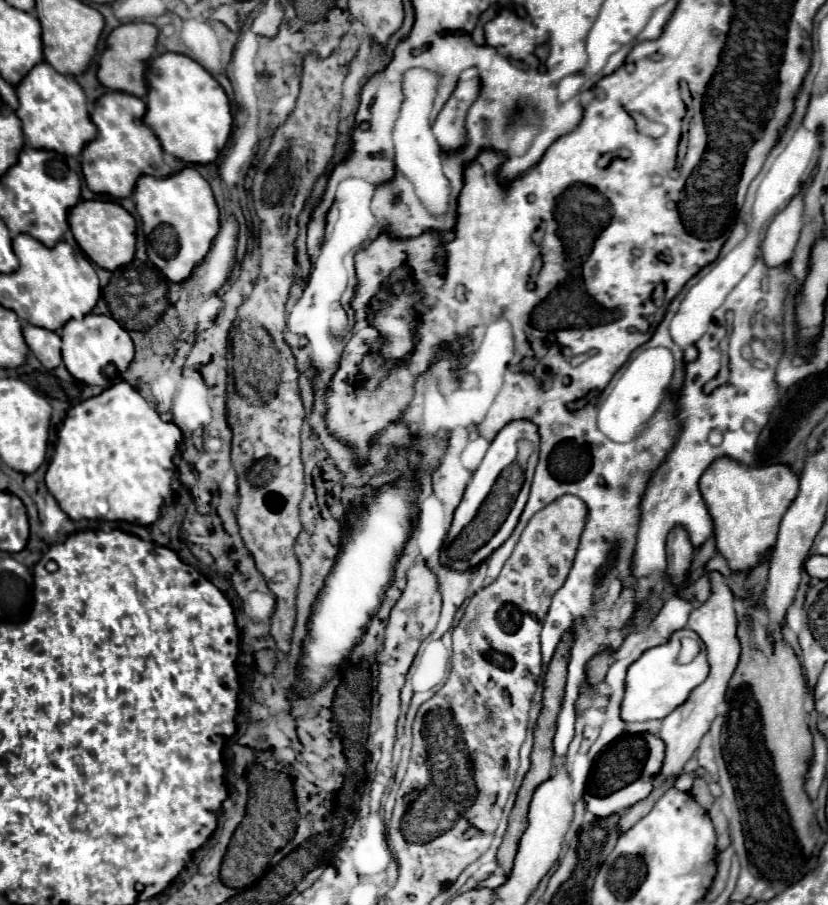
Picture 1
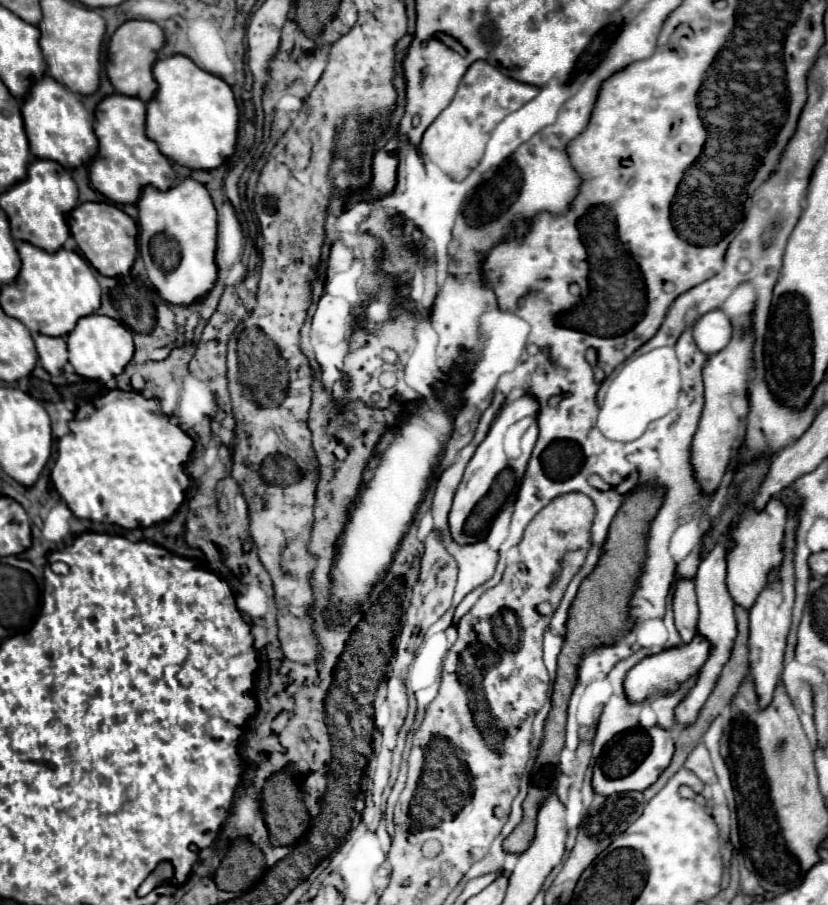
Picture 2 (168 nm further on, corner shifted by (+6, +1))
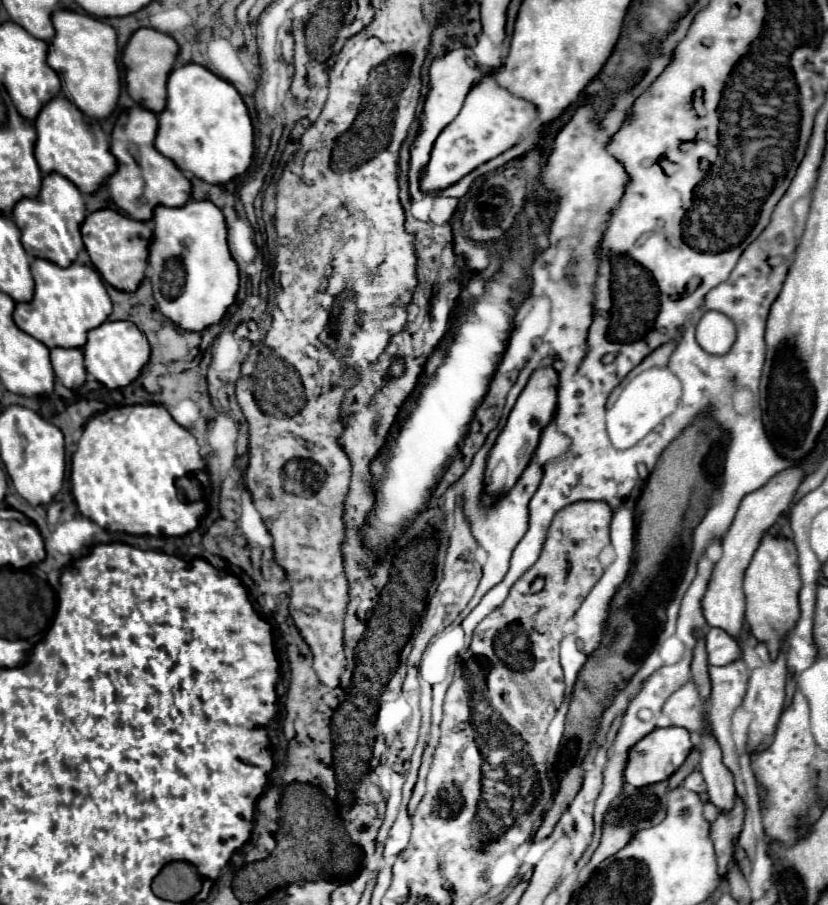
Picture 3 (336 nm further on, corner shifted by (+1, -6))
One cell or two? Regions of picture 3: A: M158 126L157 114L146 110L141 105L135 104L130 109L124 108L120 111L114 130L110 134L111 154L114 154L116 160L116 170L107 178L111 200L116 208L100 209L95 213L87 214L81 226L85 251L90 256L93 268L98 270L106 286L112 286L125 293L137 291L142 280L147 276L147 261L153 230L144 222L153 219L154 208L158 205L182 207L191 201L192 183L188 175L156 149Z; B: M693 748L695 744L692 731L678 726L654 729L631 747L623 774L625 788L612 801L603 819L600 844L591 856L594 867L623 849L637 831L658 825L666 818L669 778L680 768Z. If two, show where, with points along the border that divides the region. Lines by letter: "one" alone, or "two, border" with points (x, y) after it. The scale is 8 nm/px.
A: two, border (115, 208), (118, 208), (135, 220), (143, 222)
B: two, border (668, 780), (651, 782), (644, 786), (625, 784)

